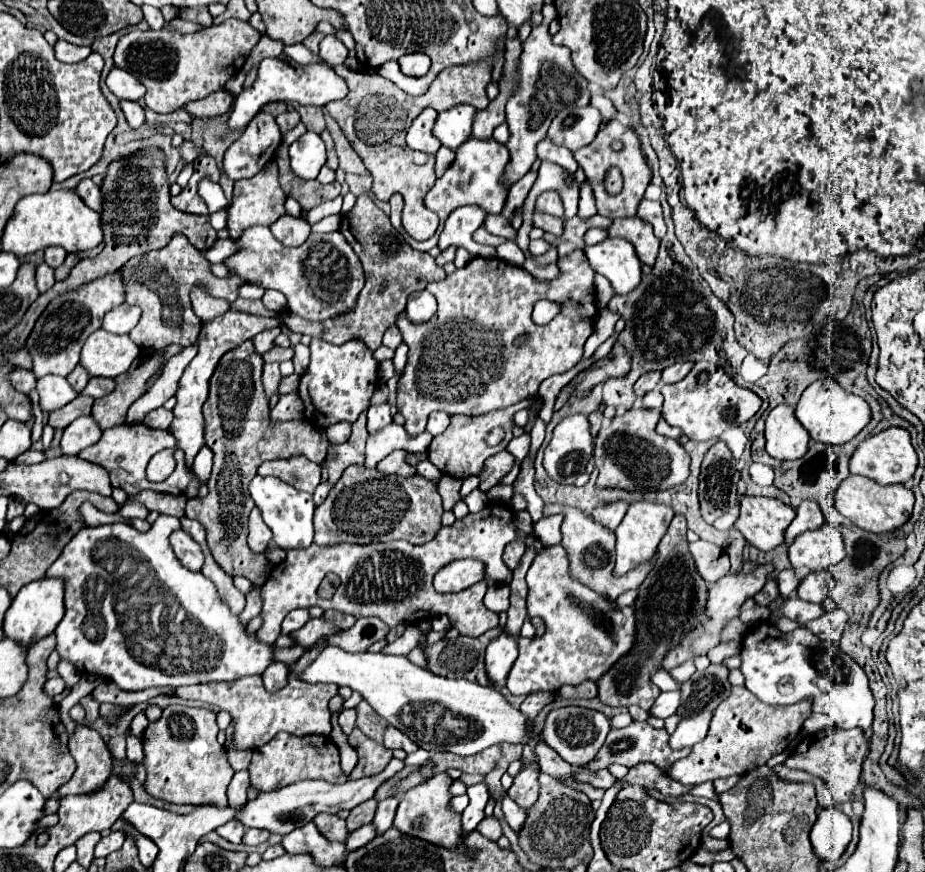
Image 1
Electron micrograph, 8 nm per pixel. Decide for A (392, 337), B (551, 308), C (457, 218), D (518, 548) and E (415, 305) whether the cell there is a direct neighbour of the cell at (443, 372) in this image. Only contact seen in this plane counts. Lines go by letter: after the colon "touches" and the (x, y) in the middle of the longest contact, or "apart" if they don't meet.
A: touches (400, 332)
B: touches (552, 319)
C: touches (483, 257)
D: apart
E: touches (434, 313)

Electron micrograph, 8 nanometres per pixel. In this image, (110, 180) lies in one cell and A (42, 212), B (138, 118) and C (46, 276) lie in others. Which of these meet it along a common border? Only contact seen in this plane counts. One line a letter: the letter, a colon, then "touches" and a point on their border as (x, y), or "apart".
A: touches (101, 226)
B: apart
C: touches (49, 288)

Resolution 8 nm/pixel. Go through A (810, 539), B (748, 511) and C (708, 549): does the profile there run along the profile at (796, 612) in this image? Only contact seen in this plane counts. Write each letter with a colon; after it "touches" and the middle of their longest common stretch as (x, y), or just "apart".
A: apart
B: apart
C: apart

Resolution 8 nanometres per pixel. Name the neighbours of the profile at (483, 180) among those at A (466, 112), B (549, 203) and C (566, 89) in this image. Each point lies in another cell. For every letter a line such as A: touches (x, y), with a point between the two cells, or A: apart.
A: touches (462, 143)
B: apart
C: touches (507, 166)

